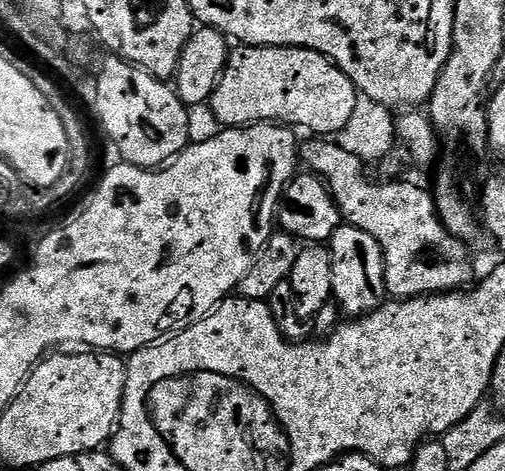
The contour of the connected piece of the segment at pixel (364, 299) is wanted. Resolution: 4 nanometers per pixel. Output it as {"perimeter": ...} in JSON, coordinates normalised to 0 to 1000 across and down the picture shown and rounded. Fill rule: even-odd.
{"perimeter":[[[675,480],[653,512],[657,537],[657,626],[663,643],[673,648],[675,665],[691,673],[727,671],[731,662],[752,652],[764,637],[764,605],[760,599],[760,541],[725,497],[725,488],[709,488],[695,480]]]}

